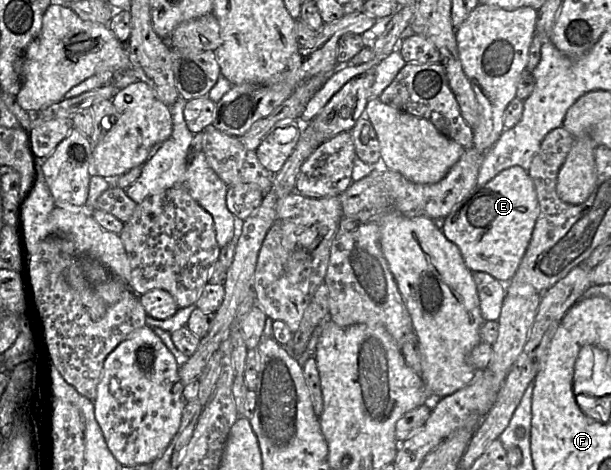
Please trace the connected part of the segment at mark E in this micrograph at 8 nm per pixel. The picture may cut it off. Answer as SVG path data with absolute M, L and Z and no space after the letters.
M512 166L456 204L445 218L442 232L459 248L469 270L485 272L508 283L527 250L538 215L539 204L531 177L522 167Z

